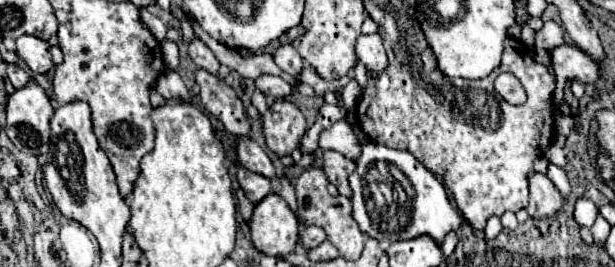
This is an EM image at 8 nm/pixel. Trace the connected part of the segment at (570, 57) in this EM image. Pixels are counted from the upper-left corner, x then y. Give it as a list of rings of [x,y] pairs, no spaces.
[[[559,45],[551,51],[551,63],[555,69],[556,89],[553,93],[554,117],[560,117],[557,107],[564,102],[567,81],[579,79],[581,83],[595,83],[599,77],[599,65],[573,45]]]

